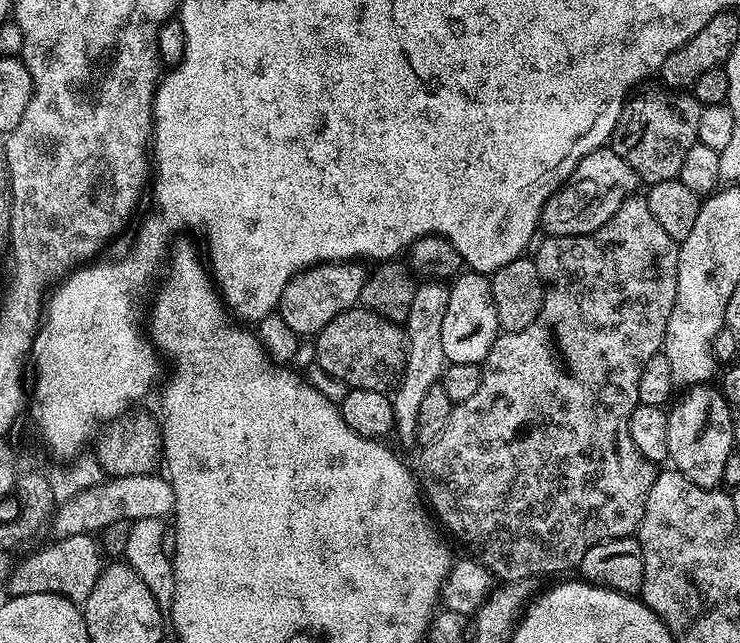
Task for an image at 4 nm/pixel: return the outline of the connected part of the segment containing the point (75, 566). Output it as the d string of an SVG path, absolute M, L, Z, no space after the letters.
M95 535L64 536L57 544L48 544L45 548L30 553L17 568L15 565L9 571L6 585L7 595L13 597L22 594L42 594L43 592L68 594L81 591L80 593L83 593L96 583L96 577L102 571L100 558L102 559L102 549Z

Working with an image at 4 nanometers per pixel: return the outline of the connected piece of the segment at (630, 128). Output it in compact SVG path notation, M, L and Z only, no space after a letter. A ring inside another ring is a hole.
M676 90L659 91L644 92L641 96L633 95L625 103L610 141L610 147L636 171L637 176L648 186L677 179L682 170L682 162L686 162L686 154L690 154L690 150L698 142L696 138L698 134L698 114L702 106L696 101L695 96L681 94Z

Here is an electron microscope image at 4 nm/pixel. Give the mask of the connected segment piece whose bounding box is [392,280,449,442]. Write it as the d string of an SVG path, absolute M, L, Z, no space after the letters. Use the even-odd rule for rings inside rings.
M428 280L421 283L411 299L410 310L404 323L405 333L405 367L400 376L400 383L396 394L392 398L392 406L395 414L394 432L398 434L399 438L404 442L412 442L416 437L417 420L419 407L422 400L428 396L428 393L437 385L441 379L443 371L446 367L447 353L442 350L442 319L445 318L446 306L449 304L449 287L447 285L440 285L443 283Z

